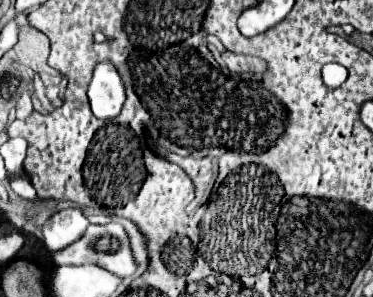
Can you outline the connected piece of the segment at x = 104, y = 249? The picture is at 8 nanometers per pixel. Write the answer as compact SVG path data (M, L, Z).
M116 222L110 224L90 224L86 228L86 232L82 234L82 238L78 238L76 242L72 242L70 246L52 252L52 262L54 264L96 264L112 274L116 274L118 278L126 278L132 276L136 270L136 264L132 260L132 252L128 246L128 236L124 232L124 228Z

